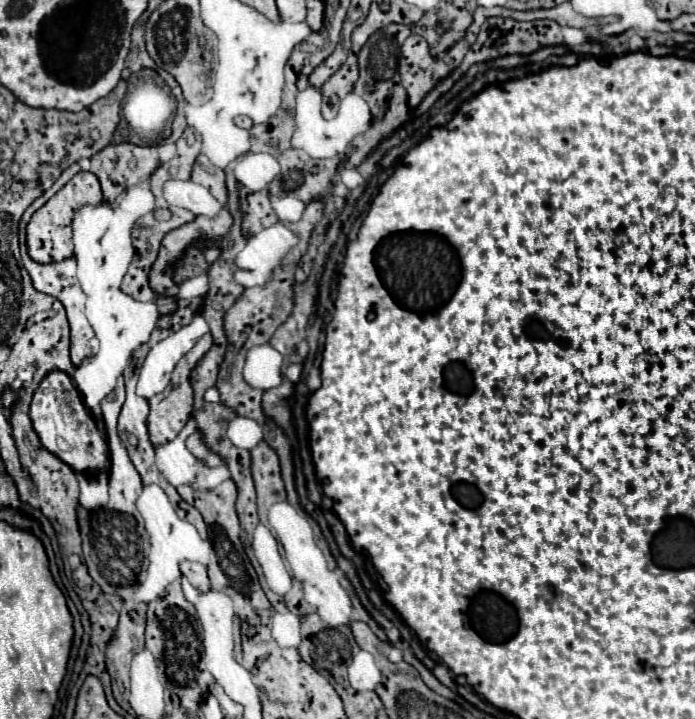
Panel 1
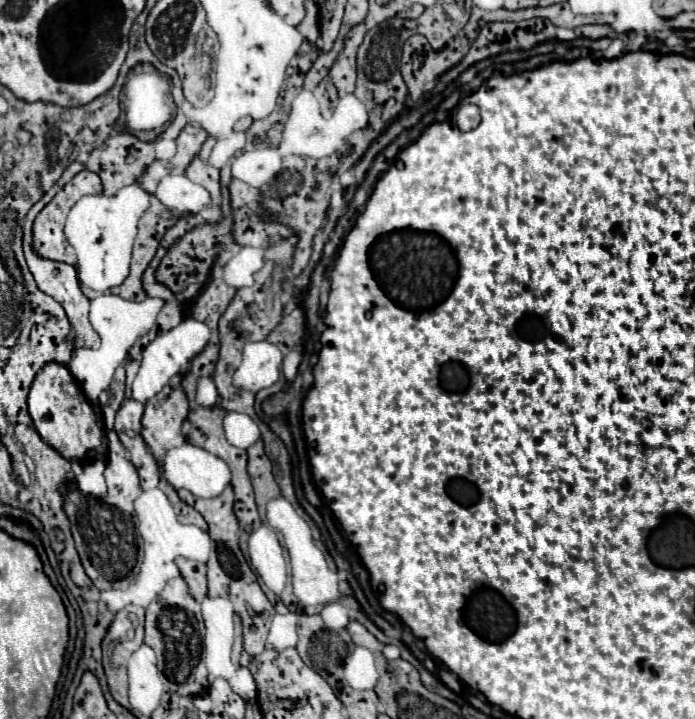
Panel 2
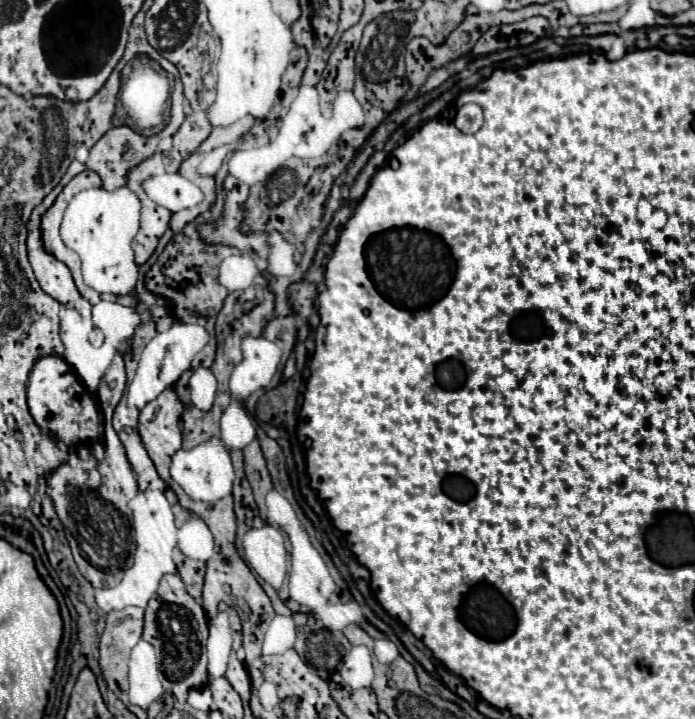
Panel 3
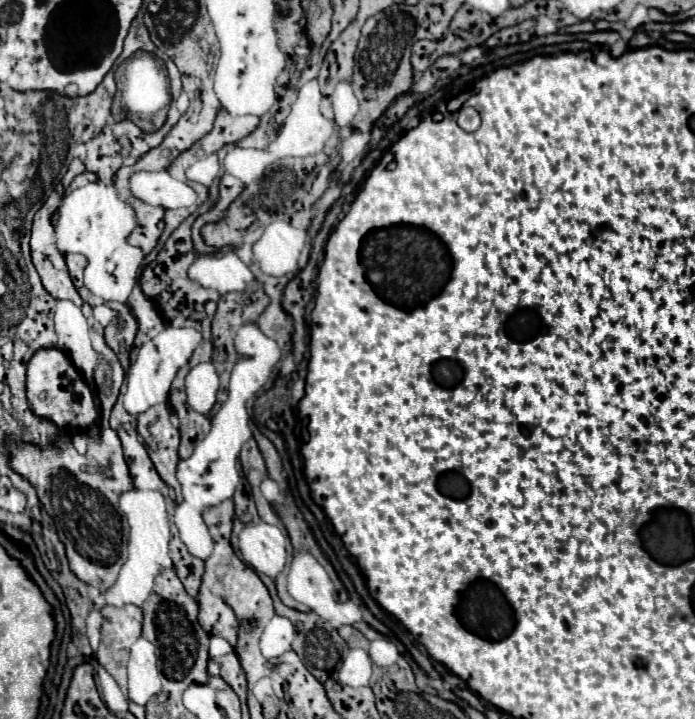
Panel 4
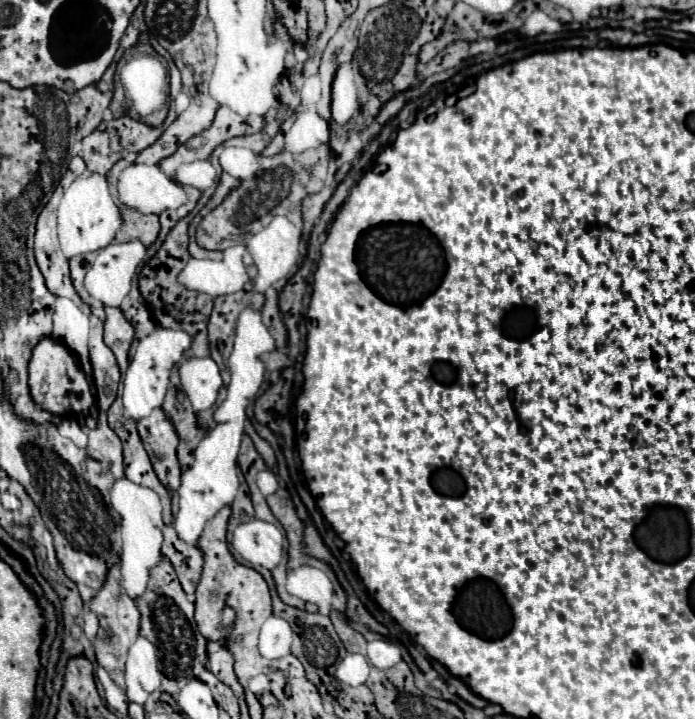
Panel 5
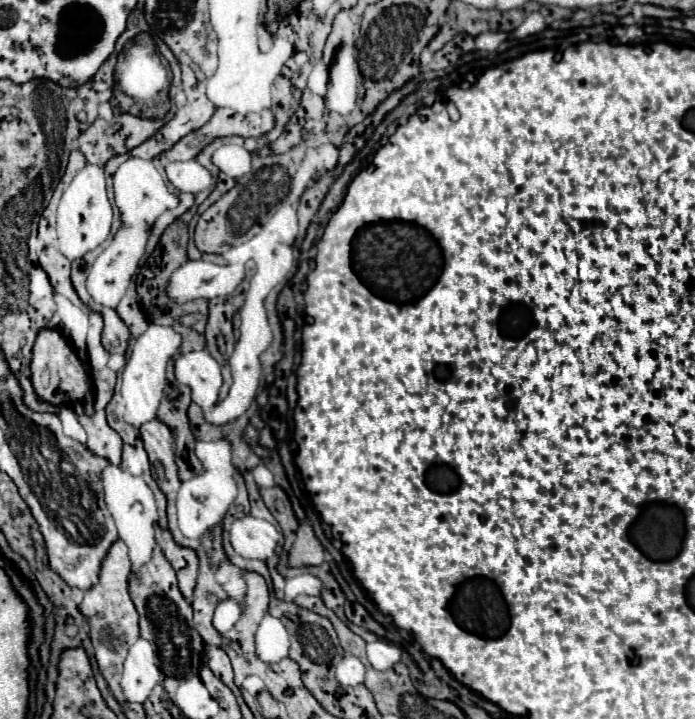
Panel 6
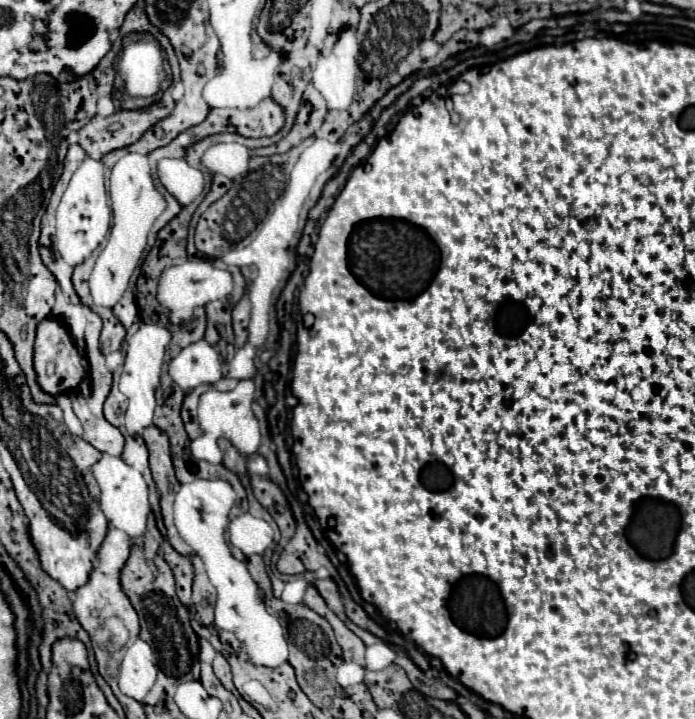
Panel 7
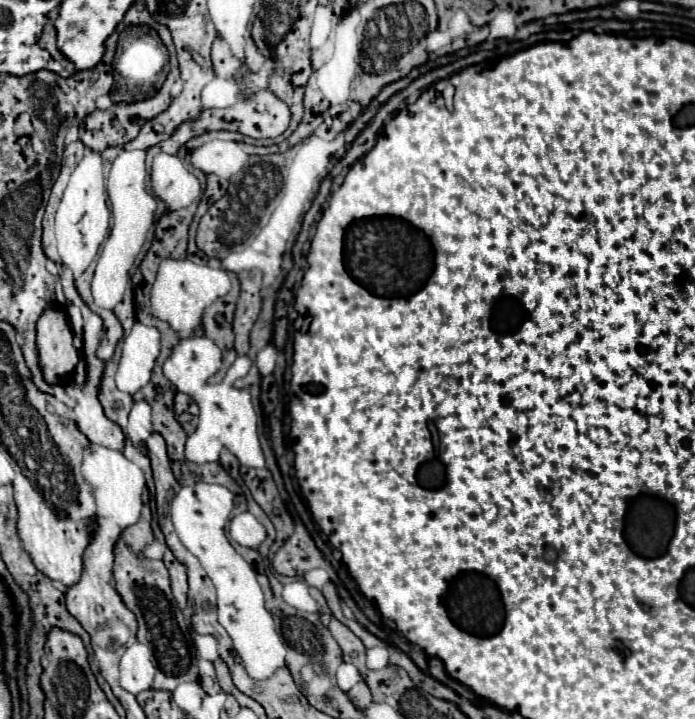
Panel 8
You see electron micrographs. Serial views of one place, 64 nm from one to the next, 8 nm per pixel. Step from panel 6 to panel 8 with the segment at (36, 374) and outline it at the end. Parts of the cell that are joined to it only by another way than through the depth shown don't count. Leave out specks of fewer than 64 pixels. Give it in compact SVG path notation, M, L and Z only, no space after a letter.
M58 306L46 308L36 330L40 366L46 382L66 382L78 364L78 352L72 344L72 330L66 312Z

